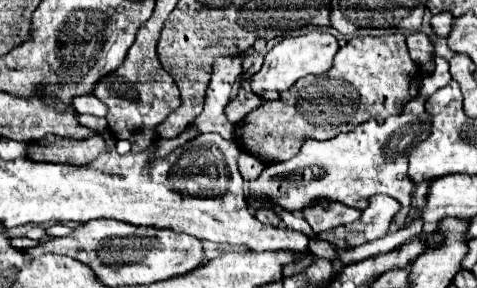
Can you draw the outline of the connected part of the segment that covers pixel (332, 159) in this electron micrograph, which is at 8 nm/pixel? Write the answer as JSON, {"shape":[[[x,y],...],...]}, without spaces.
{"shape":[[[404,112],[400,116],[388,118],[382,124],[368,120],[356,126],[352,132],[338,134],[326,142],[306,140],[292,160],[268,164],[256,180],[250,180],[250,192],[256,196],[266,196],[290,212],[302,210],[318,198],[338,200],[346,206],[364,210],[374,194],[388,194],[400,202],[396,224],[402,226],[402,222],[406,222],[408,214],[412,212],[410,196],[414,190],[414,182],[410,182],[408,176],[410,144],[404,146],[406,122],[408,118]]]}

